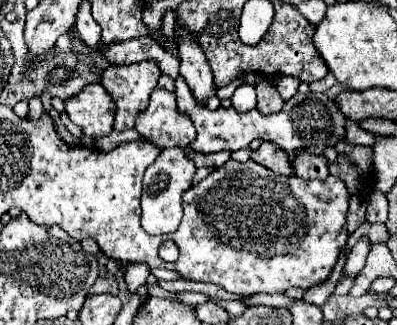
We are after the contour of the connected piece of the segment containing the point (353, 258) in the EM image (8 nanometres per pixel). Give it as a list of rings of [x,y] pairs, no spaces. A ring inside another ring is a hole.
[[[364,235],[352,247],[352,251],[348,255],[348,261],[346,261],[346,267],[344,267],[344,275],[356,275],[356,273],[360,273],[364,263],[366,263],[368,251],[370,251],[370,239]]]

